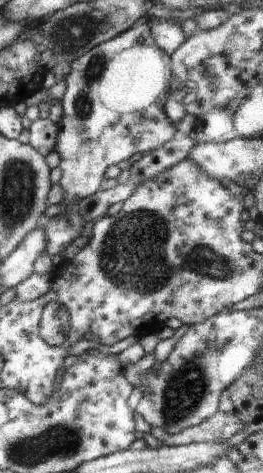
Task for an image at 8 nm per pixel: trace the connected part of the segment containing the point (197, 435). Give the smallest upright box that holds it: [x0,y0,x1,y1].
[151,412,242,447]

